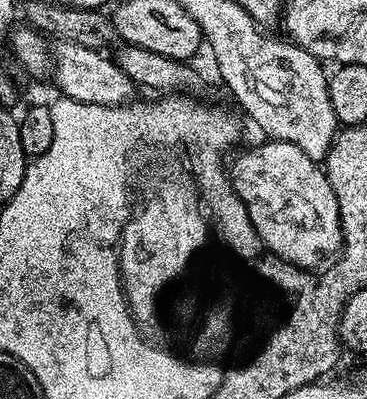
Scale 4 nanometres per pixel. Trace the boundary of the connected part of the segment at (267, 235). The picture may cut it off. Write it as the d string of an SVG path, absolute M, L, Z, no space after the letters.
M267 140L249 151L244 151L230 163L232 188L239 199L247 205L251 224L260 237L260 242L271 254L277 255L282 261L292 263L295 267L316 269L321 266L323 255L335 256L344 246L344 234L340 228L340 210L338 197L334 189L330 189L328 175L323 166L296 145L280 140Z

